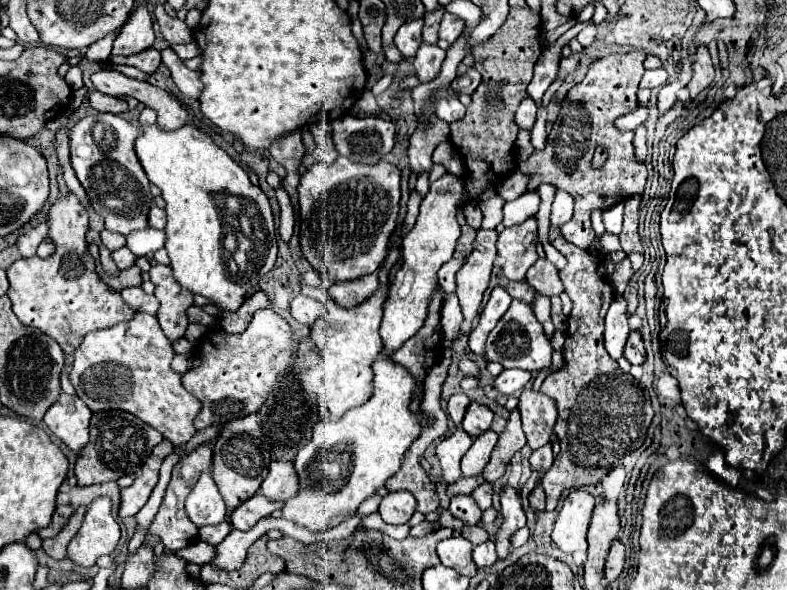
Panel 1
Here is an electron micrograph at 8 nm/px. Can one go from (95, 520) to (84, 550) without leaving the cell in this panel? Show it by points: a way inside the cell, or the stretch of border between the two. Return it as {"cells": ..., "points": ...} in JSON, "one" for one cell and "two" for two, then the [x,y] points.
{"cells":"one","points":[[86,534]]}

